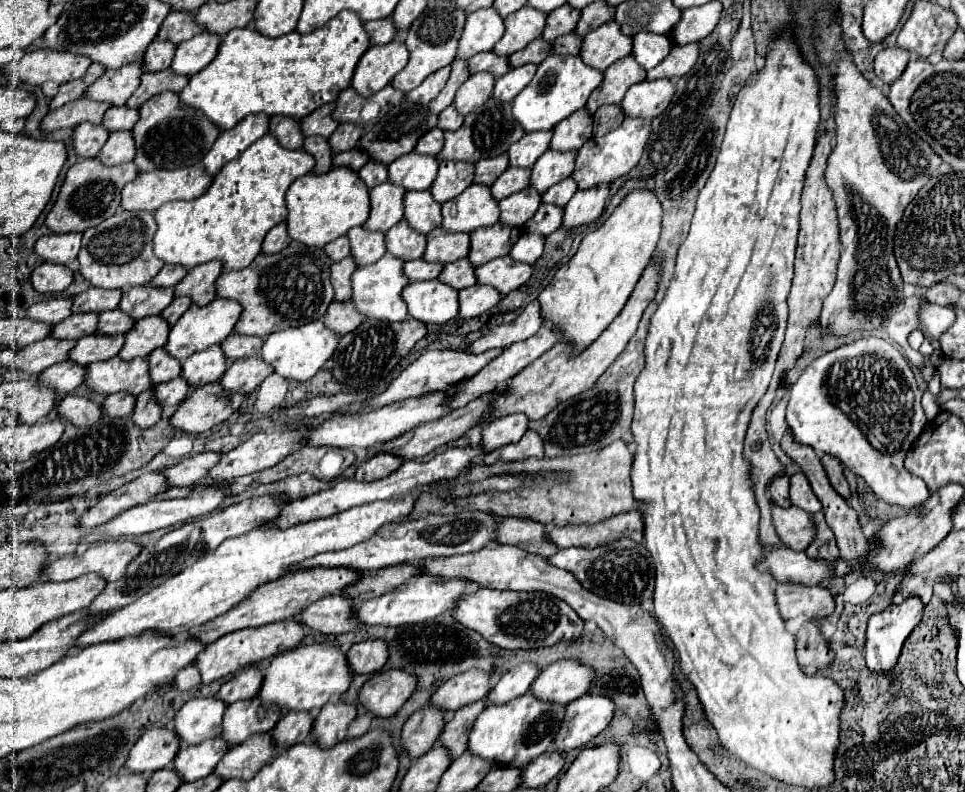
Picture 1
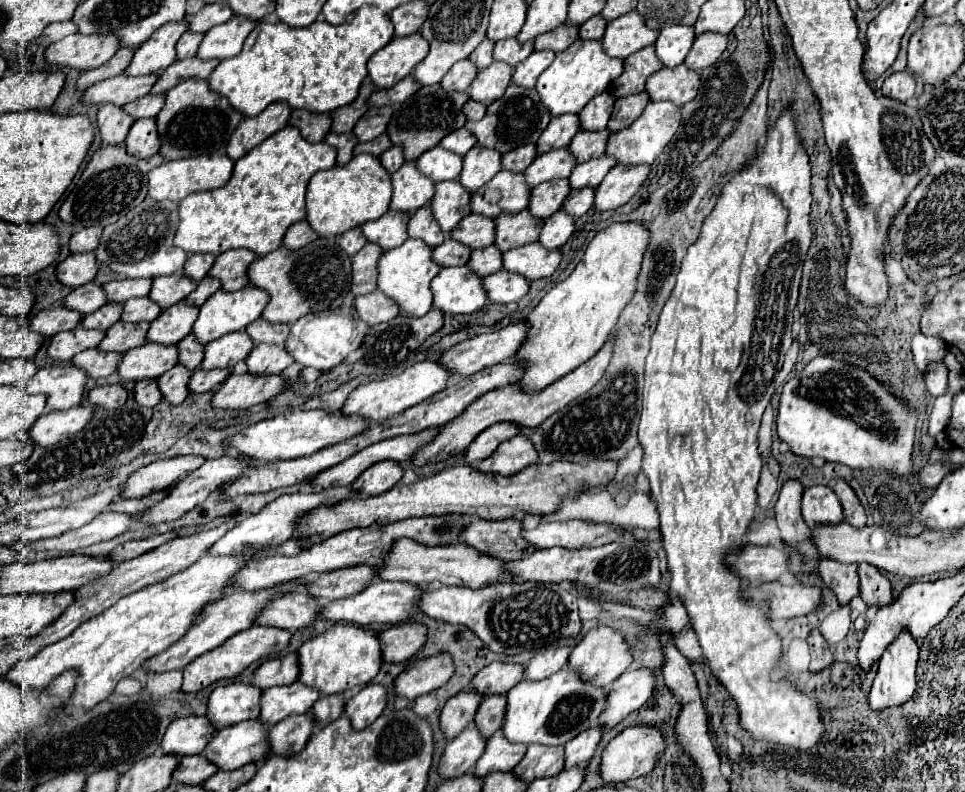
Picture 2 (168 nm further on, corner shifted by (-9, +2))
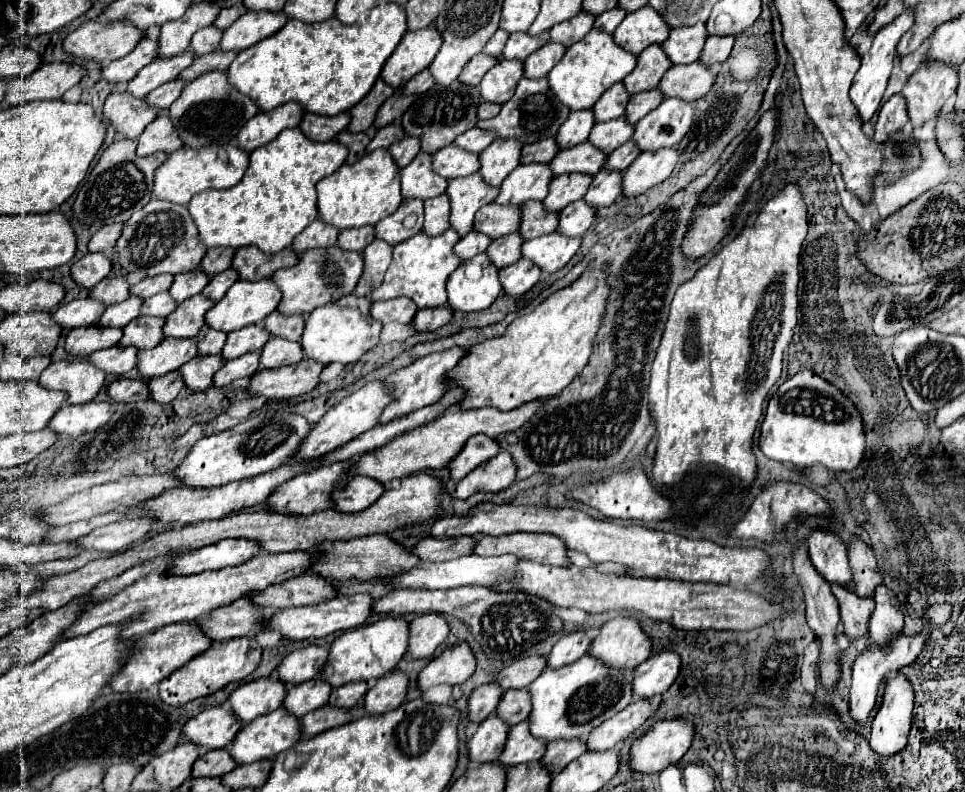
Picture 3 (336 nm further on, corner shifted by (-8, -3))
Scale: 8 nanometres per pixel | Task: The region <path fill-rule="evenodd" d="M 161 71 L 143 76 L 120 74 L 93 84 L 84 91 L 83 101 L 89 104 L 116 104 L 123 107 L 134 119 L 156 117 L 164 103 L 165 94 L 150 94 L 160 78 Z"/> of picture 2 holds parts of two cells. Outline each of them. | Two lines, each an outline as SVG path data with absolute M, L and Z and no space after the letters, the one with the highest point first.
M161 71L143 76L128 76L120 74L93 84L84 91L83 101L89 104L116 104L123 107L129 102L138 100L150 93L150 89L160 78Z
M145 94L138 100L129 102L123 106L128 114L134 116L134 119L156 117L164 103L166 102L165 94Z

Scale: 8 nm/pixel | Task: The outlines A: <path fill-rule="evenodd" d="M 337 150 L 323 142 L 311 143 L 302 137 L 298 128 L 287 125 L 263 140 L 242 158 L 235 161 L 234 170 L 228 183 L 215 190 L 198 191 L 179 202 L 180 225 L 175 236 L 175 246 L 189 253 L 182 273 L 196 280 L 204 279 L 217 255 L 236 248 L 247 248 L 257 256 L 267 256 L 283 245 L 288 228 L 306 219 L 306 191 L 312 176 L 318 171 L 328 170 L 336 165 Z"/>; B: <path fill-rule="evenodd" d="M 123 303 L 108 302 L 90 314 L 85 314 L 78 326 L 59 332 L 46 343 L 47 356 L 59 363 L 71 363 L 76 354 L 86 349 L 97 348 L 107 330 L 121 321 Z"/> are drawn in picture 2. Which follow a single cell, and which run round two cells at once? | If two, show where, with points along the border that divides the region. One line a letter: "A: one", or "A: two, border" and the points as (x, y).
A: two, border (189, 255), (196, 252), (209, 252), (216, 255)
B: two, border (79, 325), (93, 328), (106, 331)

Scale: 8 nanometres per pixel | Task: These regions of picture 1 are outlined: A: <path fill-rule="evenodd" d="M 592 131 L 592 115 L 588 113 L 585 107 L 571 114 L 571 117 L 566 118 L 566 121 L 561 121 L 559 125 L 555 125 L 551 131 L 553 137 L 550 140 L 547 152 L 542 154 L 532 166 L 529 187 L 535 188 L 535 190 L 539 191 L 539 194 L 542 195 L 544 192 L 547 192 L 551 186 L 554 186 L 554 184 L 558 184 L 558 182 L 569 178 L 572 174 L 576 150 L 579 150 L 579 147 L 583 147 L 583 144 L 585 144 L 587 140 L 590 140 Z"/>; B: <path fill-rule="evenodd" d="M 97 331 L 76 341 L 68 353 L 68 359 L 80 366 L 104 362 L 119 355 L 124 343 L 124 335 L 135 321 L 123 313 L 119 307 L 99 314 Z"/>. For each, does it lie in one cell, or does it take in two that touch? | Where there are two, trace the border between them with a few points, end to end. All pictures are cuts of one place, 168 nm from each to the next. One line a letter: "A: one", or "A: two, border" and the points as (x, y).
A: two, border (547, 149), (561, 151), (575, 151)
B: two, border (96, 333), (104, 335), (120, 333), (123, 335)

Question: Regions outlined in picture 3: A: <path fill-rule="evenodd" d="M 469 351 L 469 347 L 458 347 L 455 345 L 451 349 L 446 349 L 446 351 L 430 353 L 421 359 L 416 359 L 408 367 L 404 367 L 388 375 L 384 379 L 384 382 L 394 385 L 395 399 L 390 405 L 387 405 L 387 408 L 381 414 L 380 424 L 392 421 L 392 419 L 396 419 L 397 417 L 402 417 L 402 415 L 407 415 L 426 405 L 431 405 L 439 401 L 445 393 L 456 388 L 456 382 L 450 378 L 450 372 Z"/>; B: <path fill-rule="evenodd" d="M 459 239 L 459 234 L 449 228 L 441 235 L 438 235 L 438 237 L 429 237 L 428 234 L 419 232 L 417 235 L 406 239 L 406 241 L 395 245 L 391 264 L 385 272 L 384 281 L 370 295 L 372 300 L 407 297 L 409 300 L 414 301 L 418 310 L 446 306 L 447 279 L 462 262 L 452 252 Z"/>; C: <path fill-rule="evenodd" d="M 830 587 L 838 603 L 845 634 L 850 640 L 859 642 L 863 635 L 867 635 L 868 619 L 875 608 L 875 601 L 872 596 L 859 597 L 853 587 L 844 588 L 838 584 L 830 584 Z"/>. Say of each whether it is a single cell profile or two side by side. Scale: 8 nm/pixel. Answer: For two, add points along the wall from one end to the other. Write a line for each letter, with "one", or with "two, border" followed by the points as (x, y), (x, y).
A: one
B: one
C: one

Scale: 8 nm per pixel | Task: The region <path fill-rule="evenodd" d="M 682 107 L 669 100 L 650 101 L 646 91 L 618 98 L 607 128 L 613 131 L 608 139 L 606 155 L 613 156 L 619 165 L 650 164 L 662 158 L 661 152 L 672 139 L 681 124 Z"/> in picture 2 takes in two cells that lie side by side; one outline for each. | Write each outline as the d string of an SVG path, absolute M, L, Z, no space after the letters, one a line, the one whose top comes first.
M646 91L618 98L614 103L613 114L607 128L612 130L613 133L628 128L636 120L636 117L640 116L649 102L650 95Z
M669 100L650 101L632 125L610 135L606 155L613 156L619 165L650 164L662 158L661 152L672 139L681 124L682 107Z

